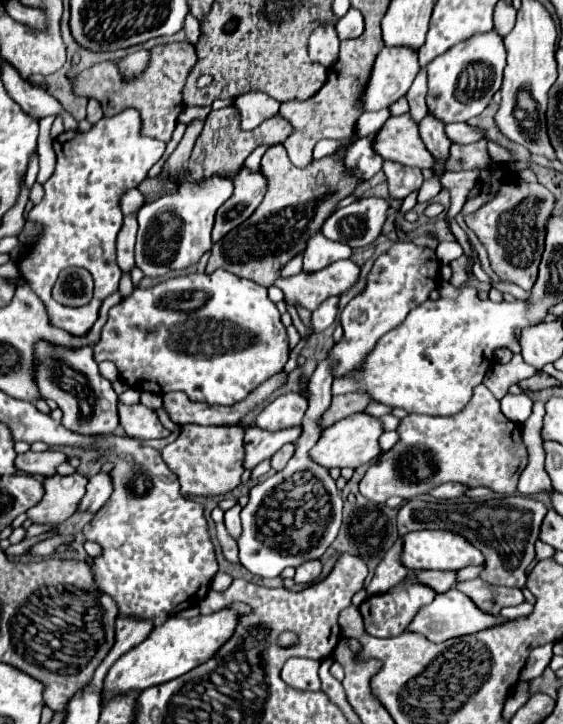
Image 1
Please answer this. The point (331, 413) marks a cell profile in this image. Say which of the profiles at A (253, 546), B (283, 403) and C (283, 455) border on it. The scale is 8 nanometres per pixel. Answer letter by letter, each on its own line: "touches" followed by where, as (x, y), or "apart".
A: touches (323, 412)
B: apart
C: apart

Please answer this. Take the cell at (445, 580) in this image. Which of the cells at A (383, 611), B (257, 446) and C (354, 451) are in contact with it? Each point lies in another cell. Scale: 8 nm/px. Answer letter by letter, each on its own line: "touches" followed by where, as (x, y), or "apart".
A: touches (426, 585)
B: apart
C: apart

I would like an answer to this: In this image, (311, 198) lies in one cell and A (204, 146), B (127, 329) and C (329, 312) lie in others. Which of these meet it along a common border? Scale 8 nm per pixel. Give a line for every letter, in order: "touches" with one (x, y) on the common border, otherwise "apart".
A: touches (274, 144)
B: touches (237, 276)
C: apart

